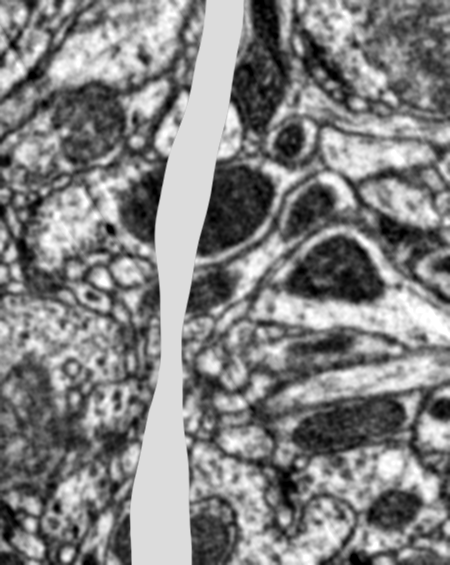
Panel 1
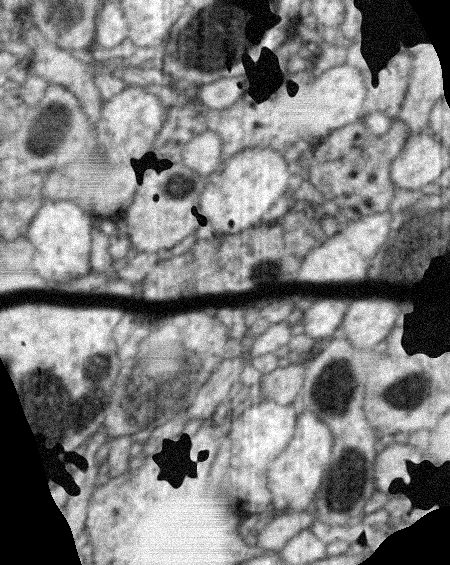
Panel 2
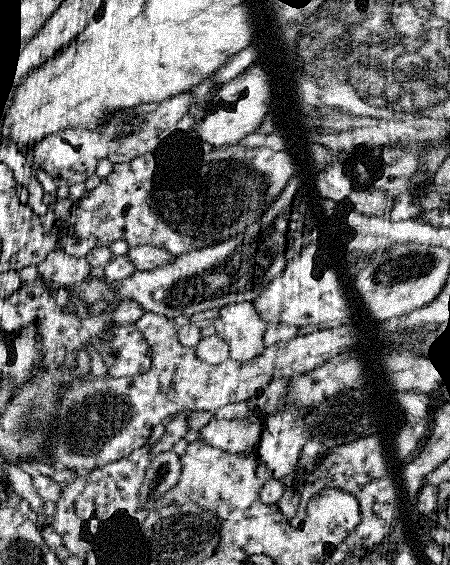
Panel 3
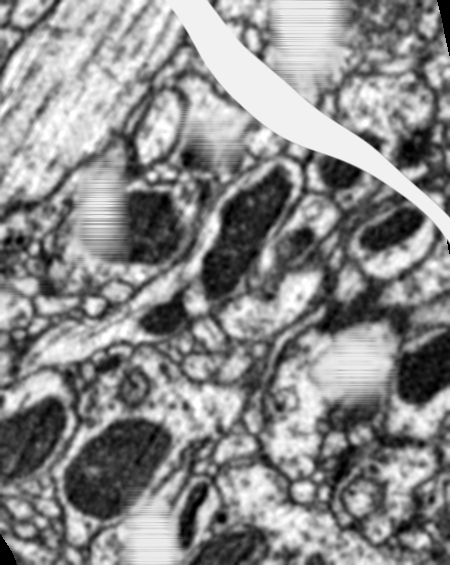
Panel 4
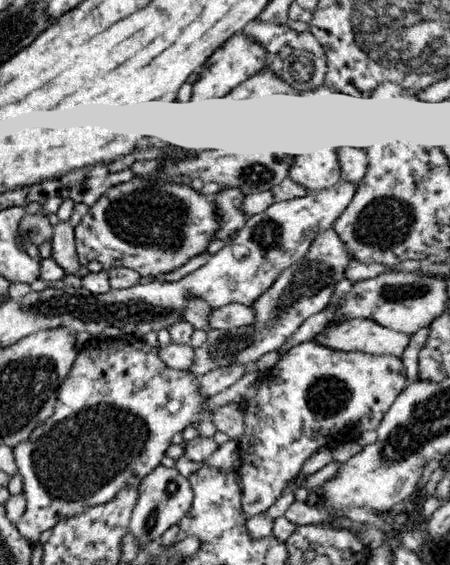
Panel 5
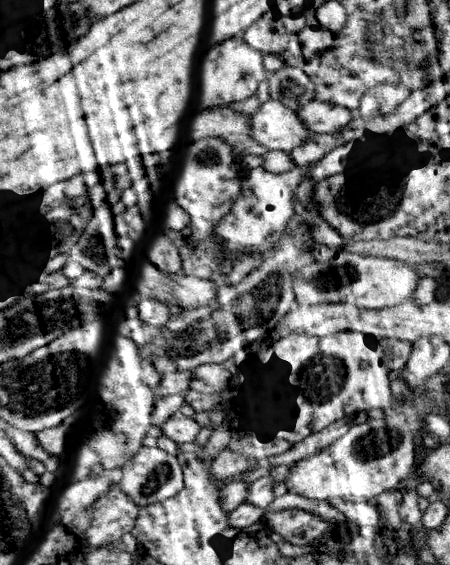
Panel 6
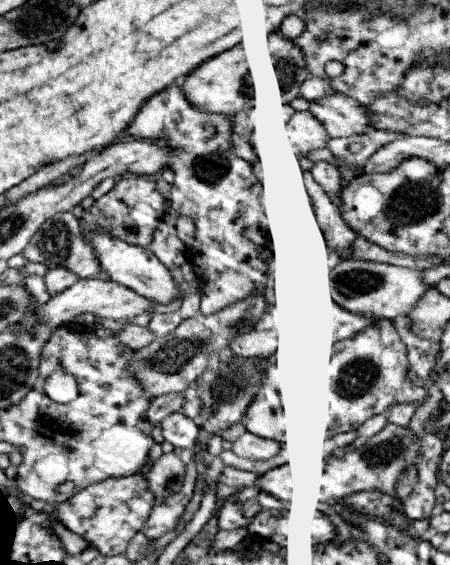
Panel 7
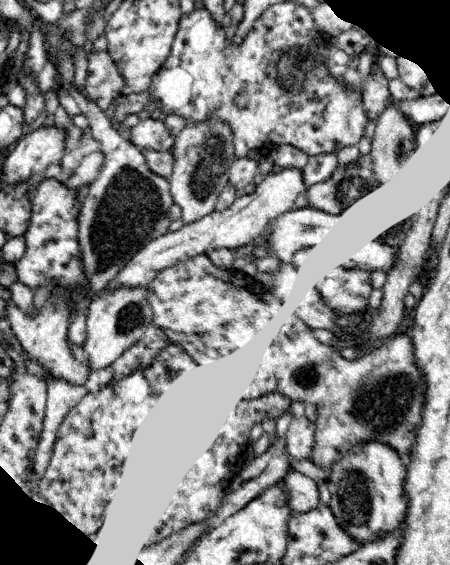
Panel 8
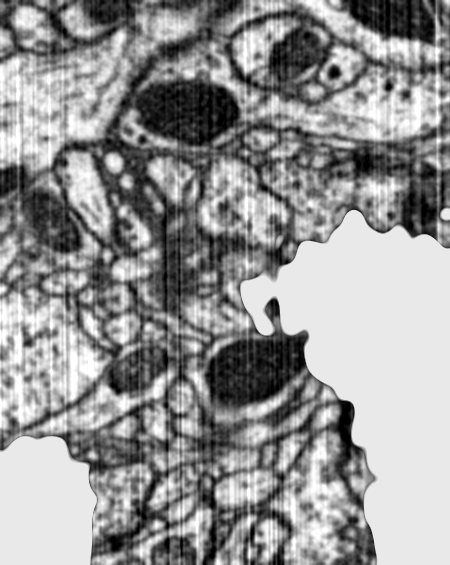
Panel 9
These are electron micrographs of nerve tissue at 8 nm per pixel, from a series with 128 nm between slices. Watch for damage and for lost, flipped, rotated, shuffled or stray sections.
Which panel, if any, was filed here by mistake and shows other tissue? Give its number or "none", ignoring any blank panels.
2

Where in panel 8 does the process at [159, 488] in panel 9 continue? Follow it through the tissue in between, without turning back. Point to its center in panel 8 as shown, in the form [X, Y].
[104, 86]

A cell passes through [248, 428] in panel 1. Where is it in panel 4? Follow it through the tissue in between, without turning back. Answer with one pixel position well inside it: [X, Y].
[233, 447]

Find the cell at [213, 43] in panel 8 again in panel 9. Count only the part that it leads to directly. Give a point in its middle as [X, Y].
[37, 360]

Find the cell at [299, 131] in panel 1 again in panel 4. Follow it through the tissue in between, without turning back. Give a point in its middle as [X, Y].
[237, 161]

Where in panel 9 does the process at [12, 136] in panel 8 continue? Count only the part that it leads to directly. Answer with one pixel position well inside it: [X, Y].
[270, 535]

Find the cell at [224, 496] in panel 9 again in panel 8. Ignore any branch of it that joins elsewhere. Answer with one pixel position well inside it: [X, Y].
[38, 149]

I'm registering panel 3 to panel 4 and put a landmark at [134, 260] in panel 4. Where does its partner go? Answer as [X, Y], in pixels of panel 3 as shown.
[172, 225]

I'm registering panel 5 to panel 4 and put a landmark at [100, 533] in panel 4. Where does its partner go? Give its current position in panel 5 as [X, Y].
[59, 515]

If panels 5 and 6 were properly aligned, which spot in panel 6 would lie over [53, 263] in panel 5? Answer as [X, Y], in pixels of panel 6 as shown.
[79, 262]

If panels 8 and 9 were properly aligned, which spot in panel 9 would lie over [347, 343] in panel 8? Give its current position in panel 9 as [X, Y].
[178, 164]

